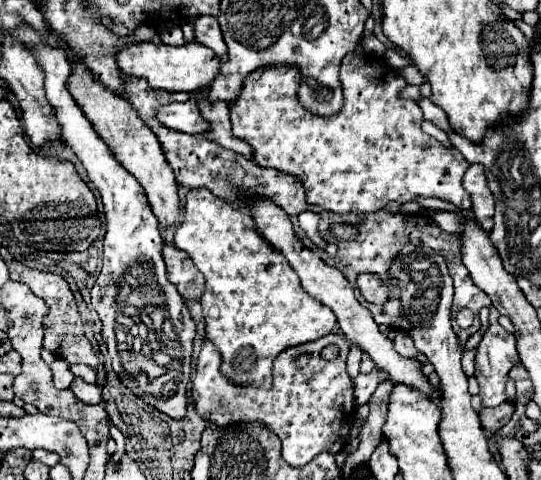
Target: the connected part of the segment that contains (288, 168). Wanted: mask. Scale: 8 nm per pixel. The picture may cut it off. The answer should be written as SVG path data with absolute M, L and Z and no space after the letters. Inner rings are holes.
M351 55L345 59L341 65L345 105L335 117L315 117L313 113L307 113L297 101L297 83L299 75L295 67L289 65L267 65L251 71L239 101L231 105L231 123L235 137L245 139L255 149L257 165L297 177L297 181L305 187L307 203L315 203L337 213L371 213L383 209L389 201L407 203L417 195L423 195L451 201L459 209L471 209L471 197L461 185L463 173L469 167L467 159L453 145L445 147L421 131L423 113L419 105L415 105L415 101L397 97L399 89L405 87L407 81L399 77L393 67L383 63L383 59L367 57L367 63Z

